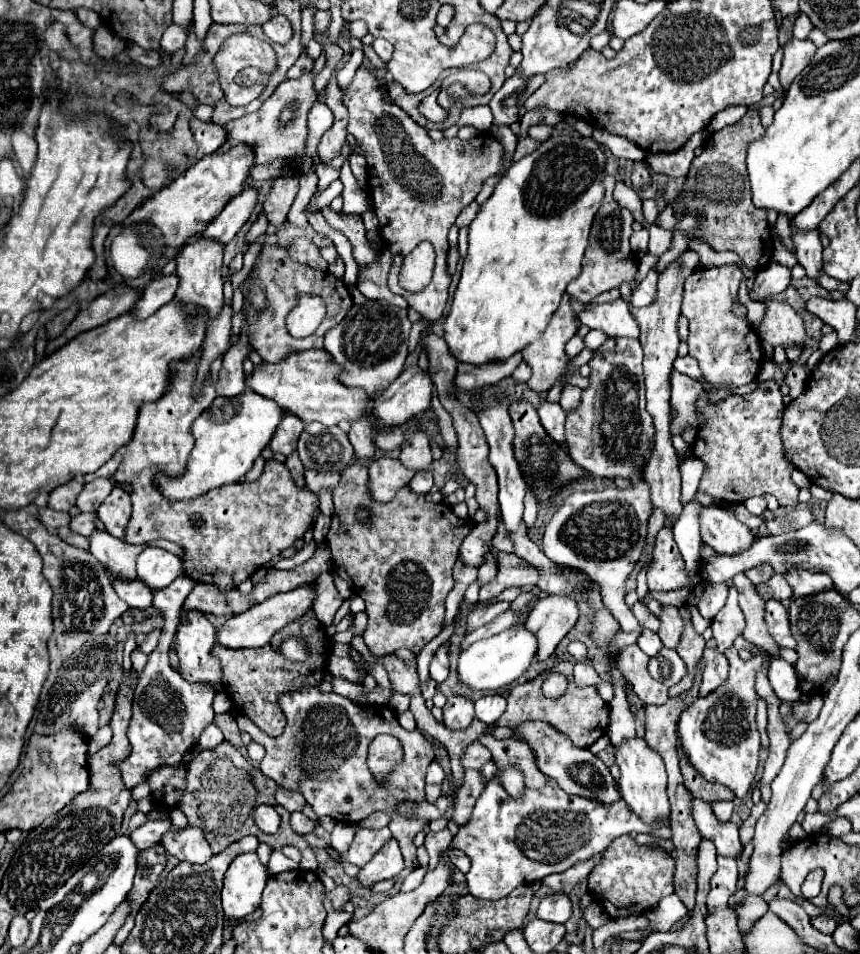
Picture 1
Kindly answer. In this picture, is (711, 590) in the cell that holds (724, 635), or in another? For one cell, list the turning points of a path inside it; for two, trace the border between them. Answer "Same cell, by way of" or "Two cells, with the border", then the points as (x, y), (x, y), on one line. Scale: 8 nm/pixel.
Two cells, with the border (711, 622), (716, 613), (726, 604), (729, 588)

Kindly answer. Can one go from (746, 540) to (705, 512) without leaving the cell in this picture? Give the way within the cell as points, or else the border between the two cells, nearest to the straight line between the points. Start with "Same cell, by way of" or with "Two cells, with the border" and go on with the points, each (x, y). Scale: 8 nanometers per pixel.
Same cell, by way of (727, 520)

